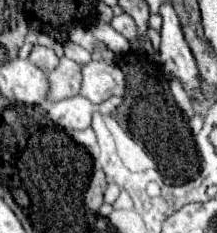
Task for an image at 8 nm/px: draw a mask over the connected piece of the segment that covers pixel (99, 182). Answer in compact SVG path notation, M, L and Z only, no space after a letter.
M95 169L93 171L93 177L91 177L91 183L83 195L83 201L85 201L85 207L91 209L91 211L99 211L99 207L103 205L103 193L105 193L105 187L107 187L107 181L105 181L105 173L101 169Z

